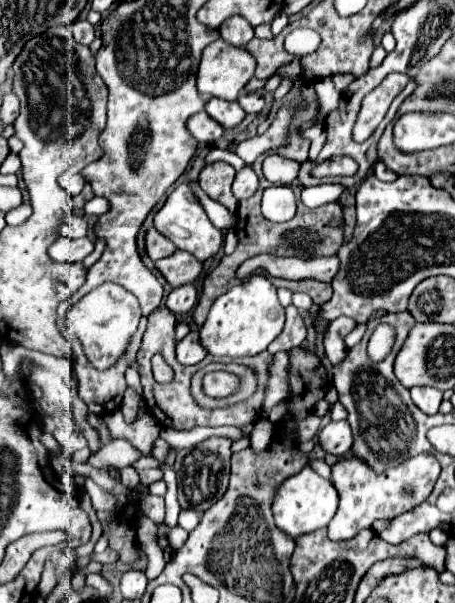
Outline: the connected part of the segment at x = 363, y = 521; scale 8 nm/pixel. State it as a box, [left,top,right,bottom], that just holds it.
[329,454,439,540]

